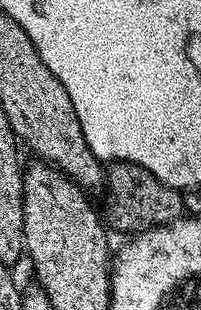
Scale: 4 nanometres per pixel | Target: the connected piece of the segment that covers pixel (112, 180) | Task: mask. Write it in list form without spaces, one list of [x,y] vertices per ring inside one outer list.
[[[118,163],[111,169],[114,170],[111,173],[109,170],[108,176],[104,181],[104,186],[106,185],[106,213],[104,209],[104,217],[113,232],[115,229],[118,233],[126,233],[125,235],[137,235],[143,233],[145,229],[155,229],[161,225],[171,225],[179,217],[183,216],[183,194],[177,189],[169,189],[164,183],[160,183],[160,179],[156,179],[156,175],[152,175],[144,167],[129,163]]]

